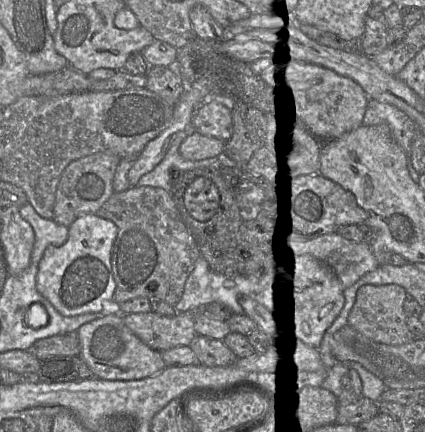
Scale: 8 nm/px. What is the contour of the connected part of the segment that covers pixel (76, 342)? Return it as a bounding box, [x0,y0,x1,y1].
[27,331,81,360]

